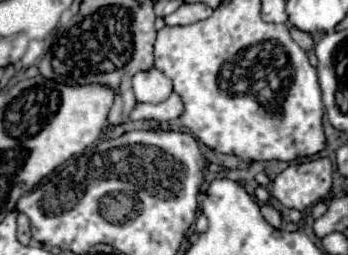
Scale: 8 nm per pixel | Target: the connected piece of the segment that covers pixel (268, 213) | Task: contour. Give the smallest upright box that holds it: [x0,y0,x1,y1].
[260,205,282,229]

